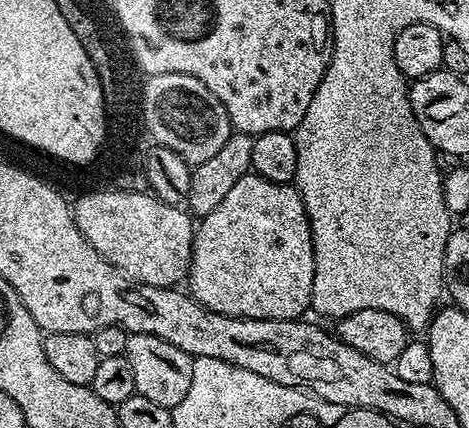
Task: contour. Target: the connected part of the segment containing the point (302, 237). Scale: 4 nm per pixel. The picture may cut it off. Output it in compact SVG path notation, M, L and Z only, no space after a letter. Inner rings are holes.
M248 174L237 182L233 182L229 194L225 194L225 198L221 198L220 204L213 206L213 210L209 210L209 214L205 214L198 221L195 237L193 238L193 250L191 251L191 268L187 272L185 284L189 289L189 295L198 304L213 310L217 314L244 316L250 320L297 320L306 313L303 311L308 311L311 308L314 269L315 251L313 250L313 238L311 237L311 223L307 217L305 202L301 198L301 194L295 189L294 183L278 184L254 174Z

